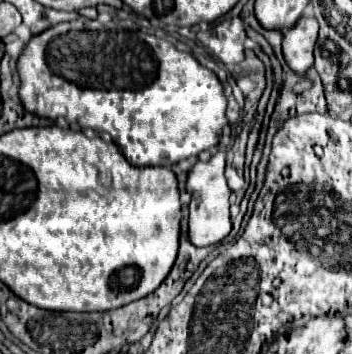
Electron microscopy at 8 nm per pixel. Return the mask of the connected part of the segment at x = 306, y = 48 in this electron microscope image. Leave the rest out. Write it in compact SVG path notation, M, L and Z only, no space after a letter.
M303 17L293 29L283 35L283 57L285 63L297 73L305 75L313 67L313 47L317 41L317 21Z

